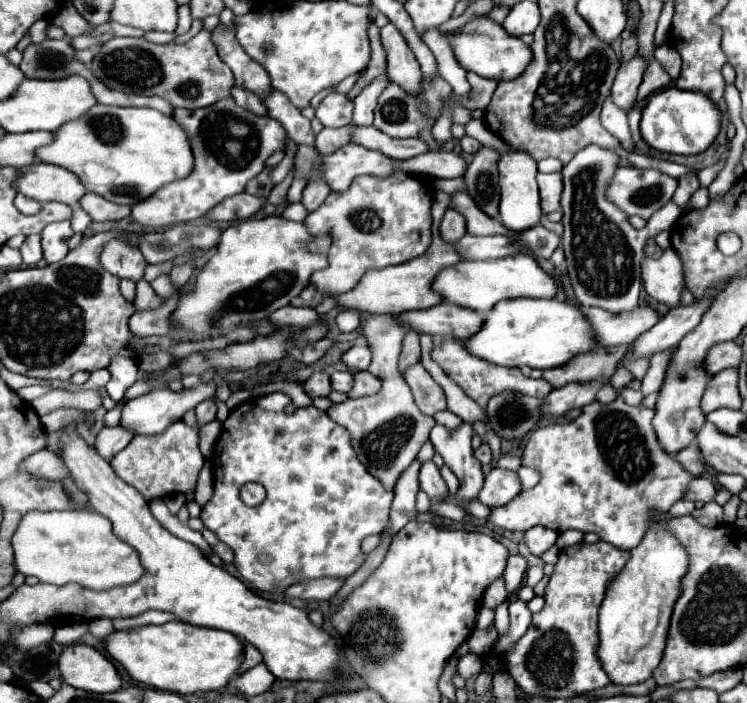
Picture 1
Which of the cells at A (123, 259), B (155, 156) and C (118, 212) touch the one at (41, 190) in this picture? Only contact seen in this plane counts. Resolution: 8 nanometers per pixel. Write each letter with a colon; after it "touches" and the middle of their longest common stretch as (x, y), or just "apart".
A: apart
B: touches (67, 169)
C: touches (82, 197)

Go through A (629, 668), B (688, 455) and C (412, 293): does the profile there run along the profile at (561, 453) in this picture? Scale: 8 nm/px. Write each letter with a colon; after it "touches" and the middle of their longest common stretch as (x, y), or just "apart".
A: touches (647, 529)
B: touches (684, 467)
C: apart

